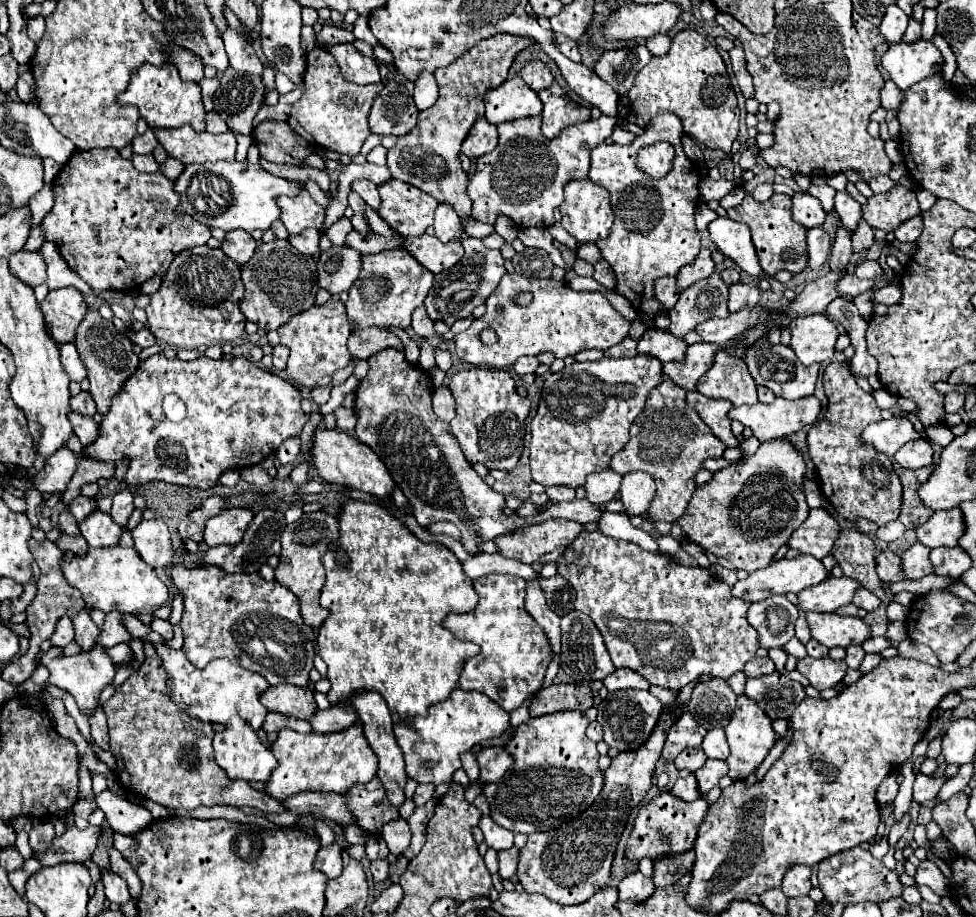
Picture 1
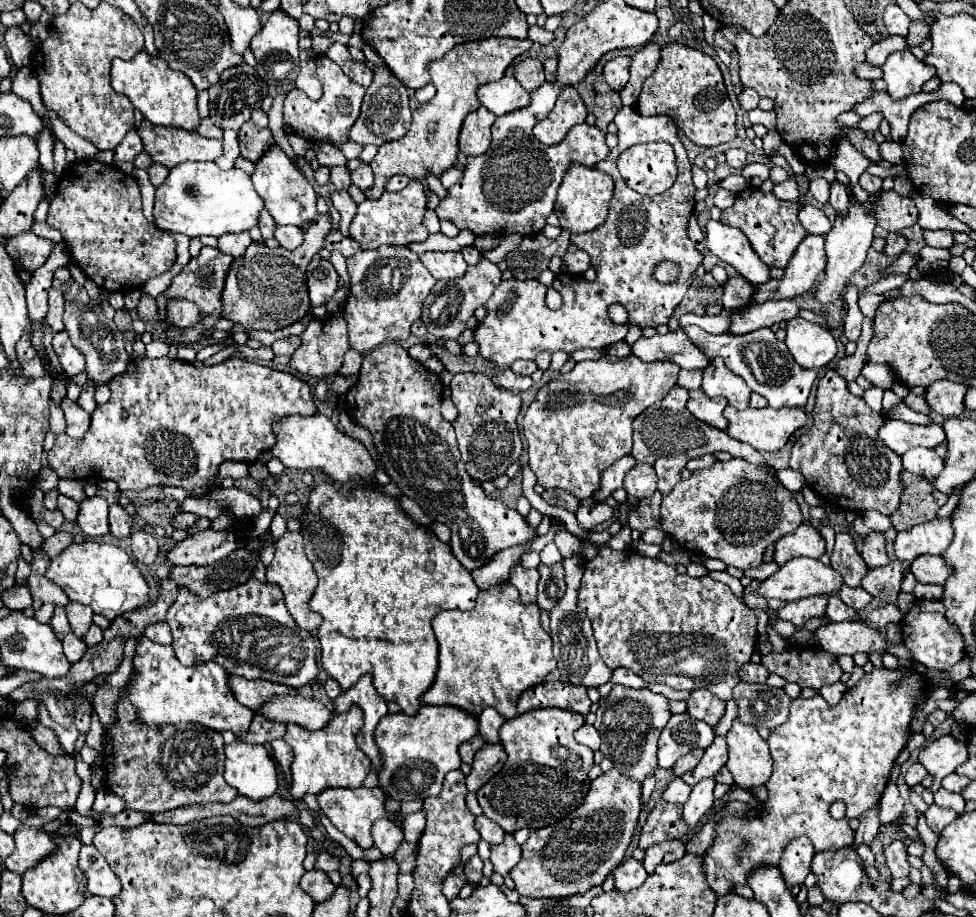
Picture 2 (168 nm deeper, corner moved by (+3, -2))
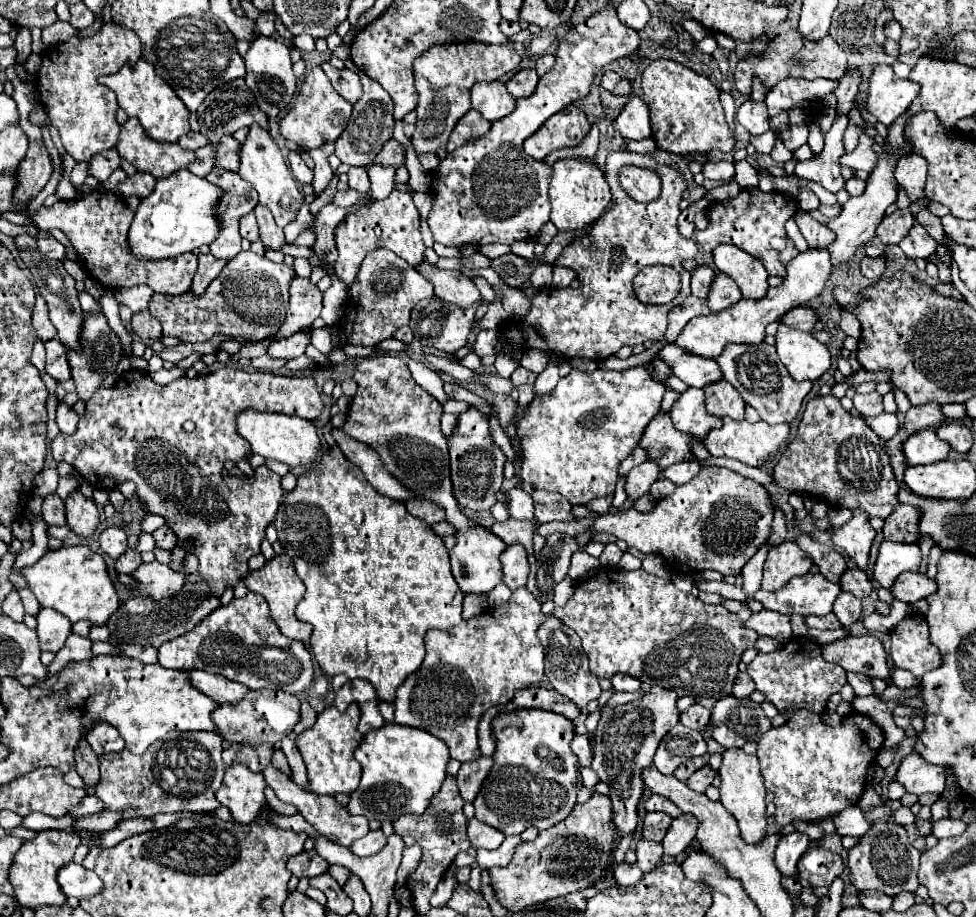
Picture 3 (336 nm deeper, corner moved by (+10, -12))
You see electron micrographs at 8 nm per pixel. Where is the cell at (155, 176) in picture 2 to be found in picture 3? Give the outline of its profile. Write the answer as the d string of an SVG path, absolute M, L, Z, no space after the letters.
M137 173L135 177L129 177L125 183L119 183L117 189L119 189L119 193L123 197L131 197L131 195L135 195L135 197L147 197L153 191L155 183L157 183L157 179L153 175L149 175L149 173Z

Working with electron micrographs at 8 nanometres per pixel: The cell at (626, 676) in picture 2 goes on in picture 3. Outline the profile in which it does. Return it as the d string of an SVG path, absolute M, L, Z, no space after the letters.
M617 673L611 679L611 683L613 683L615 691L629 691L629 693L633 693L633 691L637 691L641 687L641 683L637 679L633 679L633 677L625 675L625 673Z

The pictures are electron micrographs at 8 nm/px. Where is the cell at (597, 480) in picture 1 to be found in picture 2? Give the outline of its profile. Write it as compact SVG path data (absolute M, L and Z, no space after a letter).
M624 455L622 459L618 459L612 467L608 467L604 473L602 473L602 481L600 481L600 491L594 493L594 499L596 501L604 501L606 497L612 495L612 491L620 489L622 487L622 481L624 481L624 475L628 469L632 469L636 465L636 459L632 455Z

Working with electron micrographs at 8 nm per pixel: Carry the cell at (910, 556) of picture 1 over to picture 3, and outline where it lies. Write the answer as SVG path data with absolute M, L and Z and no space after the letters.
M847 569L843 575L841 575L841 589L855 595L857 599L867 599L873 591L873 585L871 585L871 579L867 577L865 571L861 569Z

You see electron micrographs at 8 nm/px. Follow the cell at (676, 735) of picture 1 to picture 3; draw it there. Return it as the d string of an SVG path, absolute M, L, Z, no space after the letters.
M677 723L659 743L659 749L655 753L655 767L661 773L671 775L683 761L705 753L707 743L703 741L701 733L685 727L683 723Z

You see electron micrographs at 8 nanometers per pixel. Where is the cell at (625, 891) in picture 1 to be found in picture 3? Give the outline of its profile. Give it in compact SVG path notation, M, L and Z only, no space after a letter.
M621 863L617 869L615 869L615 881L619 887L629 887L629 885L635 885L641 881L643 873L637 865L629 865L629 863Z

